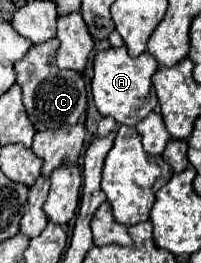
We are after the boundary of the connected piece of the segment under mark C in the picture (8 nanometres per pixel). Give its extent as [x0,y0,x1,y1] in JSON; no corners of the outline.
[16,38,86,130]

